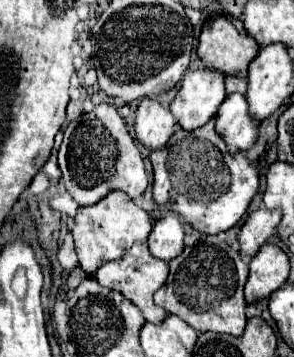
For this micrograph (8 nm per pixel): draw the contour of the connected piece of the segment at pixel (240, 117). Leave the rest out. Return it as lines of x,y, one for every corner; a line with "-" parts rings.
232,93
216,115
216,131
224,137
228,151
246,151
258,139
258,121
250,115
246,97

